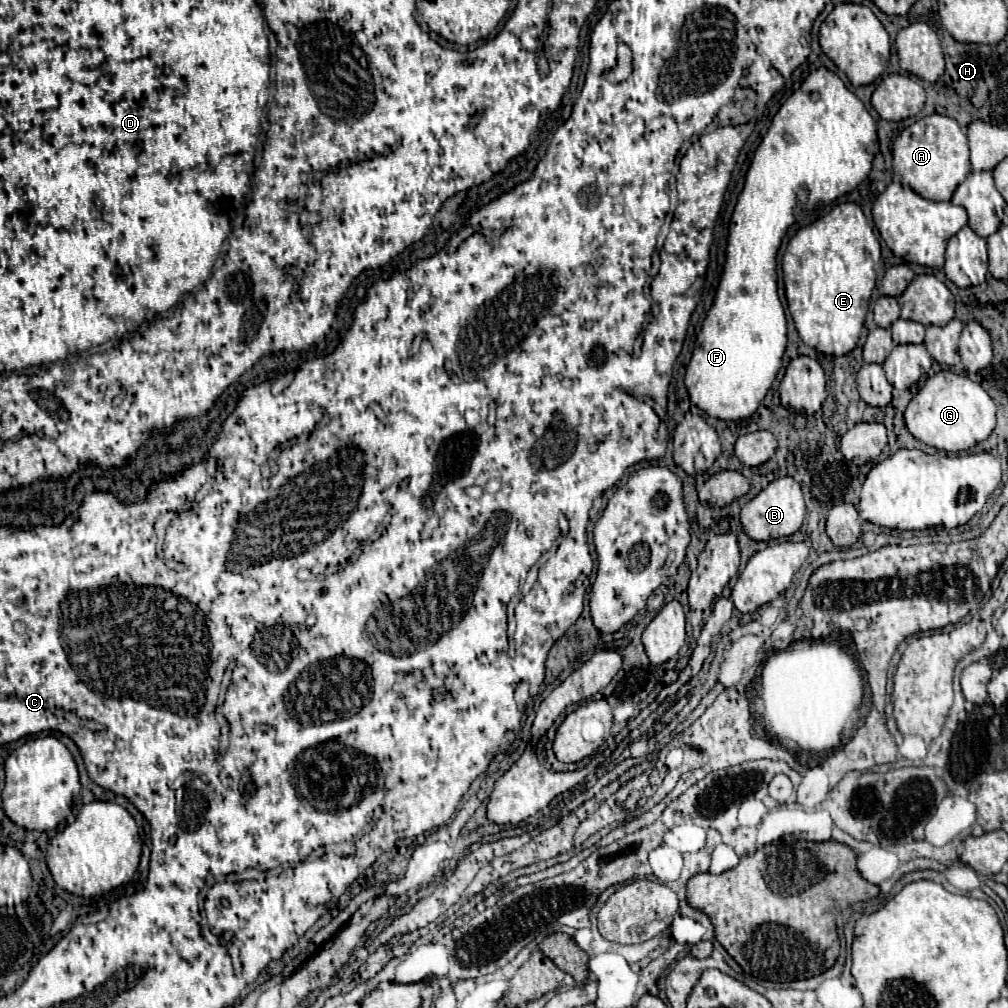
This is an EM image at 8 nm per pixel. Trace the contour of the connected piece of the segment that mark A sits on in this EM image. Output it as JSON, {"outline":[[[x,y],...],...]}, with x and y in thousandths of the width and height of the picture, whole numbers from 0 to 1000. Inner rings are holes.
{"outline":[[[921,114],[909,122],[905,122],[901,128],[897,128],[891,138],[887,140],[885,146],[885,166],[887,170],[895,176],[895,182],[901,184],[903,188],[907,188],[913,195],[921,197],[921,199],[942,199],[946,188],[958,178],[958,174],[964,170],[962,166],[962,154],[960,154],[960,138],[956,134],[956,130],[952,128],[952,124],[938,116],[938,114]]]}

